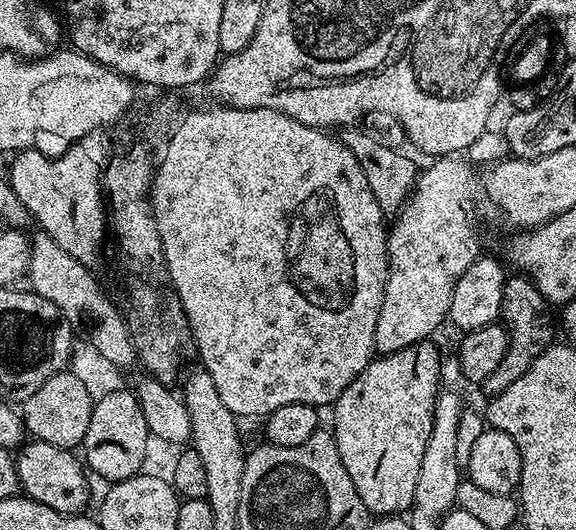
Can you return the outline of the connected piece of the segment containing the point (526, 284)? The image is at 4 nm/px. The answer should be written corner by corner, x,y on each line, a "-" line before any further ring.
515,274
509,275
504,282
502,290
502,310
500,315
502,323
508,330
508,345
506,346
506,355
502,357
502,363
494,369
494,374
486,378
483,382
483,391
488,391
489,397
494,397
506,386
511,386
526,370
530,370
530,362
538,358
554,342
552,336
552,312
548,300
538,290
538,286
529,280
527,275

